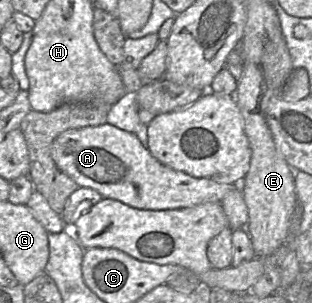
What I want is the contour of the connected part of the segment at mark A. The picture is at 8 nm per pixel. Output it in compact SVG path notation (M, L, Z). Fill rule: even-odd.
M109 123L64 131L53 141L51 155L57 167L79 187L92 188L103 198L116 199L137 209L180 209L221 202L232 188L240 186L172 169L156 159L136 135Z

